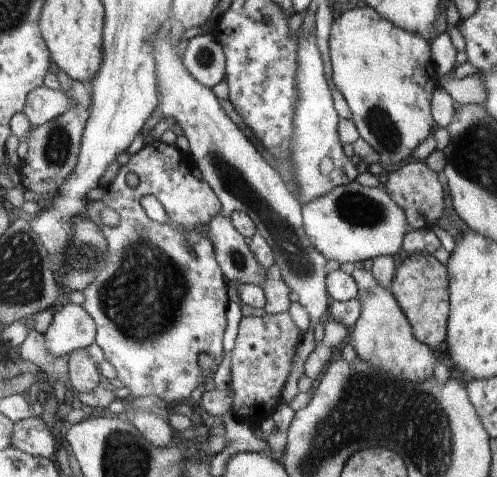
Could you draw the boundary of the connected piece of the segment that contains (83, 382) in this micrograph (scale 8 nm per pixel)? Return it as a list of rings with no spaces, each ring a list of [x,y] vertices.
[[[77,350],[70,356],[71,388],[78,392],[91,393],[105,384],[98,364],[88,350]]]

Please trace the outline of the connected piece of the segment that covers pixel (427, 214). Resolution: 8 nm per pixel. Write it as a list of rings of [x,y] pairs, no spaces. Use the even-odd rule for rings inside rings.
[[[413,160],[405,162],[400,170],[389,170],[382,187],[406,212],[406,219],[410,224],[410,230],[429,228],[436,224],[436,220],[444,212],[444,188],[440,186],[440,180],[436,172],[432,172],[425,162]]]

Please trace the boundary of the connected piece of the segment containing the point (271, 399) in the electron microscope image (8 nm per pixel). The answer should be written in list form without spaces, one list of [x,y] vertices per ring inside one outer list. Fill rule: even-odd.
[[[288,311],[260,317],[242,317],[239,335],[231,357],[231,382],[228,389],[234,394],[232,411],[241,419],[268,418],[258,414],[272,414],[280,404],[282,390],[290,372],[296,346],[302,342],[302,332],[290,320]]]

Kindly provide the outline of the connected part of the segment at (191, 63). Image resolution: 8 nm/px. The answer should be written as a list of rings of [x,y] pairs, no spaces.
[[[201,34],[190,40],[184,53],[188,70],[208,88],[216,88],[227,78],[227,56],[216,35]]]

